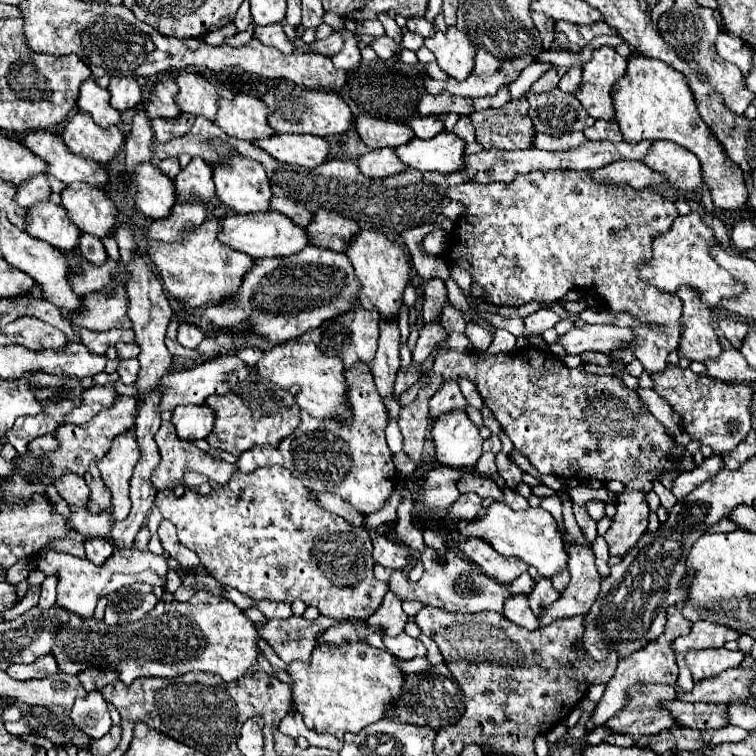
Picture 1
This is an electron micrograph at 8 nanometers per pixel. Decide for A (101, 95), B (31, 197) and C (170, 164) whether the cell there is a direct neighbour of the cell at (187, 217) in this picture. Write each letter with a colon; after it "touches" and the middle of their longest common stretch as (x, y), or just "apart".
A: apart
B: apart
C: apart

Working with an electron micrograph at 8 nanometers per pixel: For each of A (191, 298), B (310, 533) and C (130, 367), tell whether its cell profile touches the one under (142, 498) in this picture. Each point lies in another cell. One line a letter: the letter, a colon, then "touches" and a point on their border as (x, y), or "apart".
A: touches (156, 273)
B: touches (155, 498)
C: touches (139, 369)

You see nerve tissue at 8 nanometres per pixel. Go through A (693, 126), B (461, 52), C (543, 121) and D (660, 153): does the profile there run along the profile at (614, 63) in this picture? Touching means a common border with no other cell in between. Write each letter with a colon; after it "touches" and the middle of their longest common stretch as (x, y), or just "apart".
A: touches (613, 86)
B: apart
C: touches (583, 106)
D: apart

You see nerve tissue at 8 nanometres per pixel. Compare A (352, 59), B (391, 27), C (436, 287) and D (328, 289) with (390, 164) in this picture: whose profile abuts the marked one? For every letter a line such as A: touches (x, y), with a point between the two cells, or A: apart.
A: apart
B: apart
C: apart
D: apart

